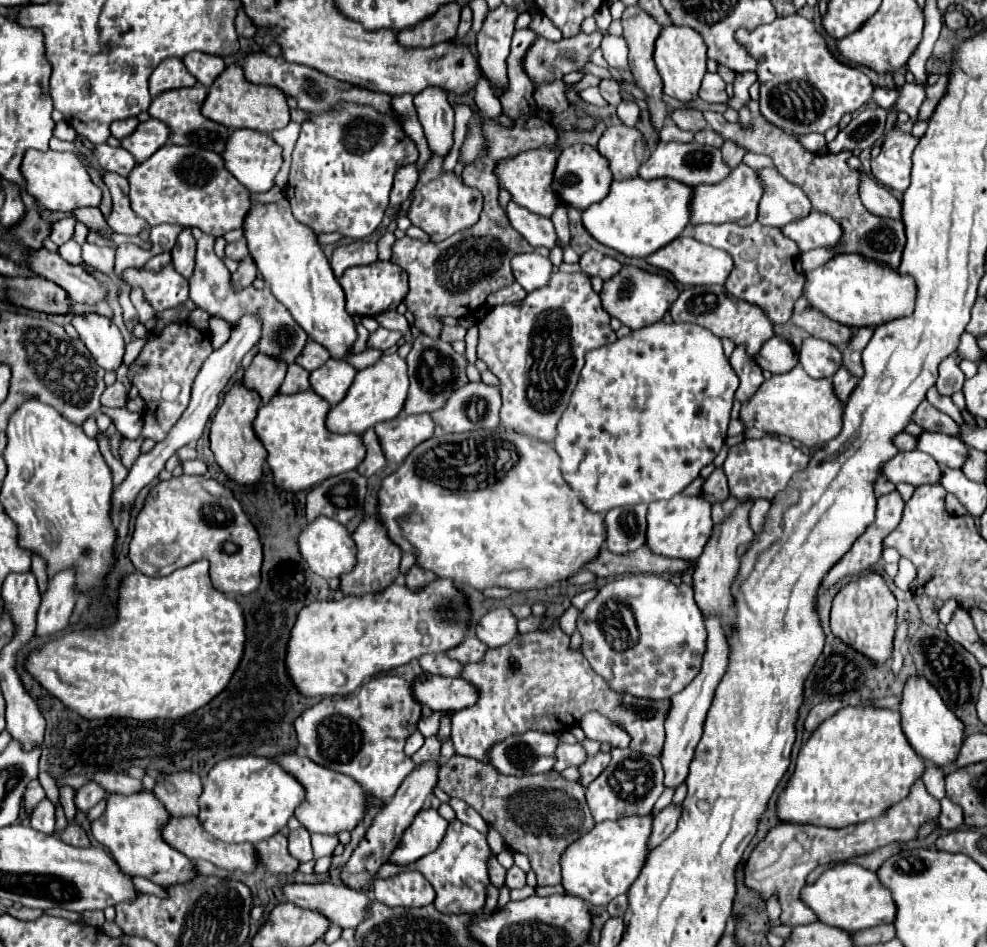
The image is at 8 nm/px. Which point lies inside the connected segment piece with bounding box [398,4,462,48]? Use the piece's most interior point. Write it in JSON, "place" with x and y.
{"place":[441,27]}

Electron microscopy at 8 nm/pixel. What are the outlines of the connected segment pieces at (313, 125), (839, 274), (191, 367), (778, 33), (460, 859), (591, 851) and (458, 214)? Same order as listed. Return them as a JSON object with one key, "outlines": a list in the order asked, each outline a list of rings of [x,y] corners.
{"outlines":[[[[340,104],[336,112],[326,116],[312,116],[312,120],[302,124],[300,138],[292,150],[290,178],[284,192],[292,206],[294,218],[314,228],[316,234],[340,232],[348,238],[366,238],[380,226],[384,218],[396,170],[416,160],[416,144],[394,120],[390,120],[390,116],[380,114],[368,106]]],[[[838,254],[824,266],[808,272],[804,294],[810,306],[840,324],[848,324],[850,328],[876,328],[914,312],[916,282],[912,276],[900,274],[892,266],[880,264],[862,254]]],[[[168,324],[160,334],[150,334],[140,356],[130,364],[128,378],[140,390],[146,407],[143,414],[142,434],[136,440],[120,442],[120,460],[126,468],[132,468],[134,460],[140,456],[140,446],[146,438],[164,440],[170,428],[178,422],[182,412],[190,402],[190,390],[196,374],[200,372],[205,359],[212,352],[210,334],[196,330],[186,324]]],[[[798,14],[776,18],[772,24],[758,26],[754,32],[738,28],[738,40],[746,44],[746,50],[752,54],[754,60],[758,60],[756,74],[760,82],[762,116],[788,134],[810,134],[810,132],[824,134],[828,128],[836,126],[844,114],[854,114],[872,96],[874,86],[870,78],[860,68],[852,68],[838,62],[826,48],[826,42],[822,34],[816,32],[814,24]]],[[[452,820],[448,824],[442,844],[434,852],[422,856],[422,860],[416,860],[414,864],[408,864],[406,868],[398,868],[396,864],[388,862],[388,864],[380,866],[380,870],[376,872],[374,878],[390,878],[392,874],[398,874],[402,870],[418,870],[432,884],[432,888],[436,892],[434,906],[440,912],[446,912],[446,914],[474,912],[476,914],[484,908],[484,902],[486,902],[486,886],[490,884],[486,860],[490,856],[492,856],[492,852],[488,848],[484,834],[480,834],[472,826],[462,824],[460,820]]],[[[628,816],[614,822],[600,822],[590,832],[574,840],[562,852],[562,888],[590,904],[606,906],[618,894],[626,894],[648,856],[646,842],[652,830],[652,816]]],[[[432,154],[430,160],[422,166],[422,174],[412,192],[414,198],[406,214],[412,226],[422,228],[432,242],[442,242],[448,236],[474,226],[482,212],[482,194],[476,188],[466,186],[462,182],[462,176],[456,176],[454,172],[444,172],[442,166],[444,166],[444,156],[436,154]]]]}

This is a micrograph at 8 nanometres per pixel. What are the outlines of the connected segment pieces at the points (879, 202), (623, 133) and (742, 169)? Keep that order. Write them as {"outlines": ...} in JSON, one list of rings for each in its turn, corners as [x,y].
{"outlines":[[[[860,172],[860,200],[866,206],[866,210],[872,212],[874,216],[896,218],[896,220],[900,220],[902,216],[900,212],[902,206],[894,198],[894,194],[886,186],[880,186],[866,172]]],[[[624,124],[608,126],[600,136],[598,150],[610,160],[614,180],[638,176],[638,168],[650,156],[650,148],[640,130]]],[[[742,162],[724,180],[716,182],[716,184],[698,184],[698,188],[694,188],[692,224],[736,222],[740,226],[748,226],[756,220],[756,212],[758,212],[762,194],[764,194],[764,188],[762,188],[762,180],[760,180],[758,172]]]]}

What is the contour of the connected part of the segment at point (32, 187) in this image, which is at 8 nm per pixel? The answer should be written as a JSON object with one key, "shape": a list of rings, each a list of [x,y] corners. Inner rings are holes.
{"shape":[[[30,150],[22,158],[22,176],[26,180],[26,192],[36,198],[38,206],[68,212],[82,206],[100,206],[102,192],[96,184],[92,184],[86,168],[78,162],[76,154],[72,152],[54,152],[54,150]]]}

